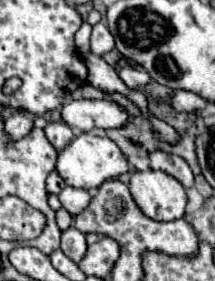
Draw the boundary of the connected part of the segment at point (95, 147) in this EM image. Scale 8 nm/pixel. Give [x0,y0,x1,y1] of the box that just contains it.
[57,133,129,191]

